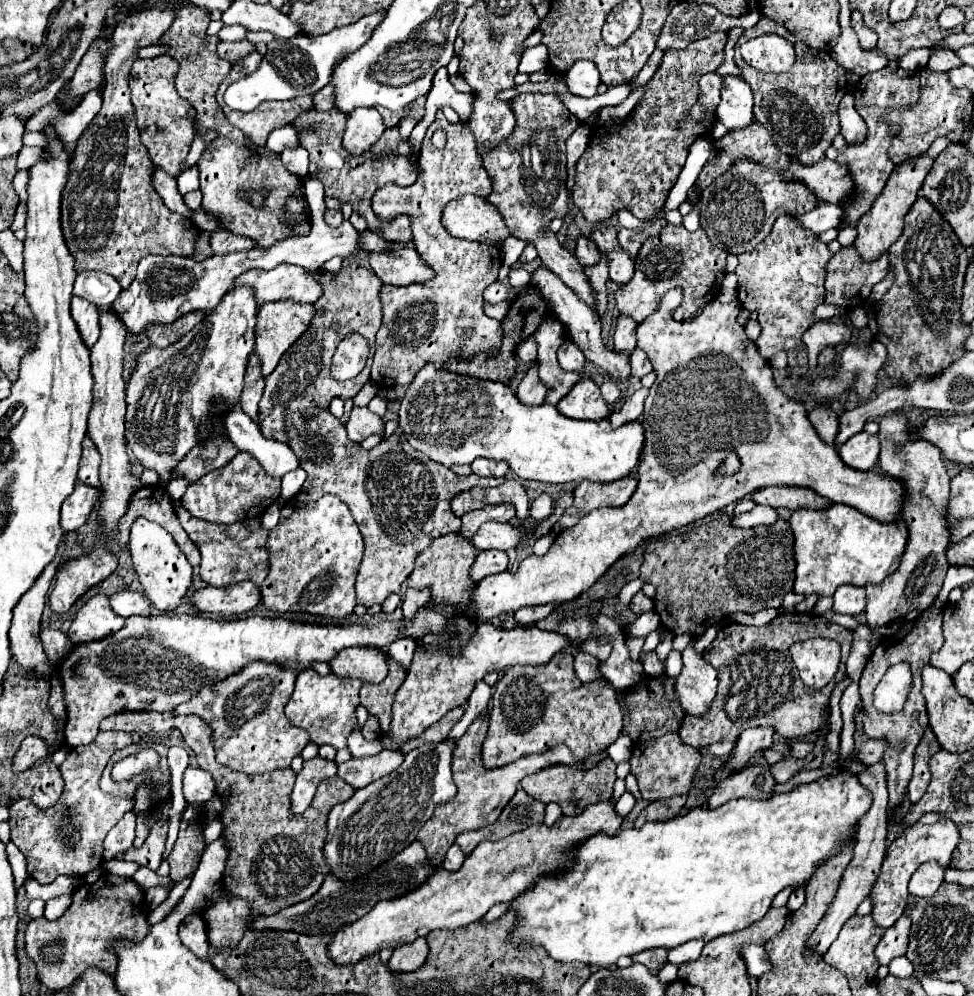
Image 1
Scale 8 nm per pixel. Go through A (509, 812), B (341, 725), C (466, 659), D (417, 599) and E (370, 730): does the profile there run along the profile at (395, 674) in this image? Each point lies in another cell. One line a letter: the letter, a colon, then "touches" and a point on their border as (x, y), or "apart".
A: apart
B: touches (358, 694)
C: touches (393, 701)
D: apart
E: touches (378, 720)

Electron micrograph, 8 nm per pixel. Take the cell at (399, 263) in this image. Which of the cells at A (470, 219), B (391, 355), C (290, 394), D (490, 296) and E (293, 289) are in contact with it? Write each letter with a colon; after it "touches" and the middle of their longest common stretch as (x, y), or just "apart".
A: apart
B: touches (425, 262)
C: touches (375, 273)
D: apart
E: apart

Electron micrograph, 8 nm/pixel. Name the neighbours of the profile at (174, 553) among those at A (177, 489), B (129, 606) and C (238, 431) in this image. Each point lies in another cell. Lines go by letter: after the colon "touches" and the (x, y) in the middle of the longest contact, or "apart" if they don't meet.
A: apart
B: touches (146, 596)
C: apart

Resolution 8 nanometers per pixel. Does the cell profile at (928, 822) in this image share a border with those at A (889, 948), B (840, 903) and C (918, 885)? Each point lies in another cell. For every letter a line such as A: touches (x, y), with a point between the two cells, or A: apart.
A: touches (894, 922)
B: touches (876, 876)
C: touches (918, 866)

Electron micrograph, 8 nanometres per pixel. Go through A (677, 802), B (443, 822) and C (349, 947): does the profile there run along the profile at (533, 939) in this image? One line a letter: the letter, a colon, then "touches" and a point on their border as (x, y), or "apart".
A: touches (655, 820)
B: apart
C: touches (589, 837)

